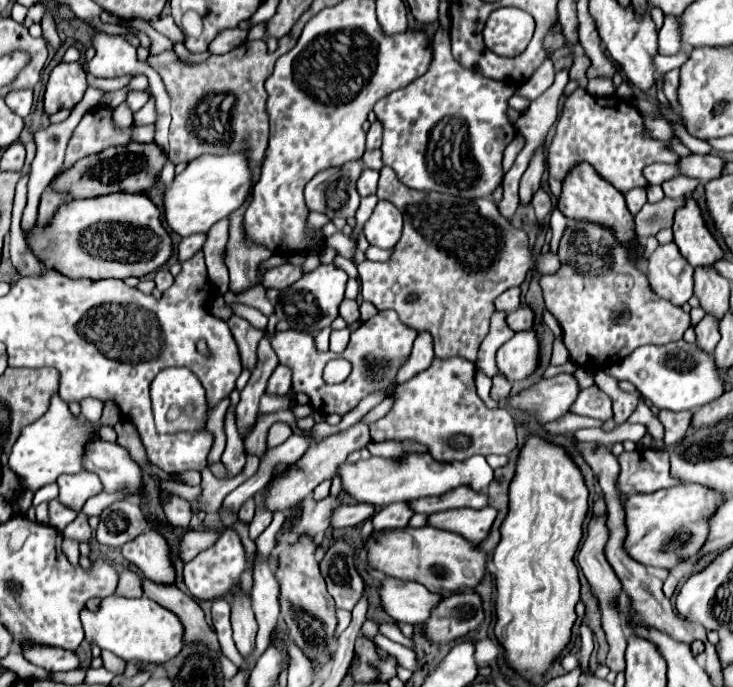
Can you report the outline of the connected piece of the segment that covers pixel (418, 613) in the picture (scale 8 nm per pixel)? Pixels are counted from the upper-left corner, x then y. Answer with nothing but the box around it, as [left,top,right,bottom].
[380,577,440,625]

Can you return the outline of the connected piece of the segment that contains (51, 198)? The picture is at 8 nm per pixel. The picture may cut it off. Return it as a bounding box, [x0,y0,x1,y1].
[38,187,68,223]

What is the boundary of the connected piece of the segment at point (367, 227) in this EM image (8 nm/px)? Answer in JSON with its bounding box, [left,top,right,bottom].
[364,201,402,249]

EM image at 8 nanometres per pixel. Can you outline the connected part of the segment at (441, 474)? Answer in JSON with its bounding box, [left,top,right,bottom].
[338,453,494,507]

